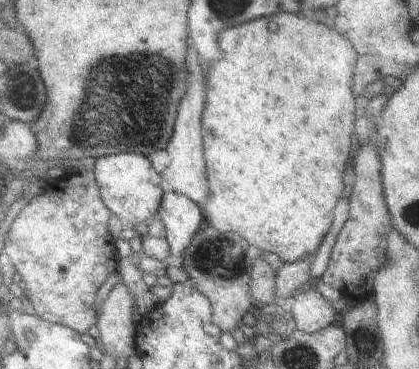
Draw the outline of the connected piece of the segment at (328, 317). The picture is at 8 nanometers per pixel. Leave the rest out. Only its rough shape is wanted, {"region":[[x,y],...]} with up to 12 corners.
{"region":[[318,287],[301,291],[289,307],[309,334],[336,324],[343,312]]}

